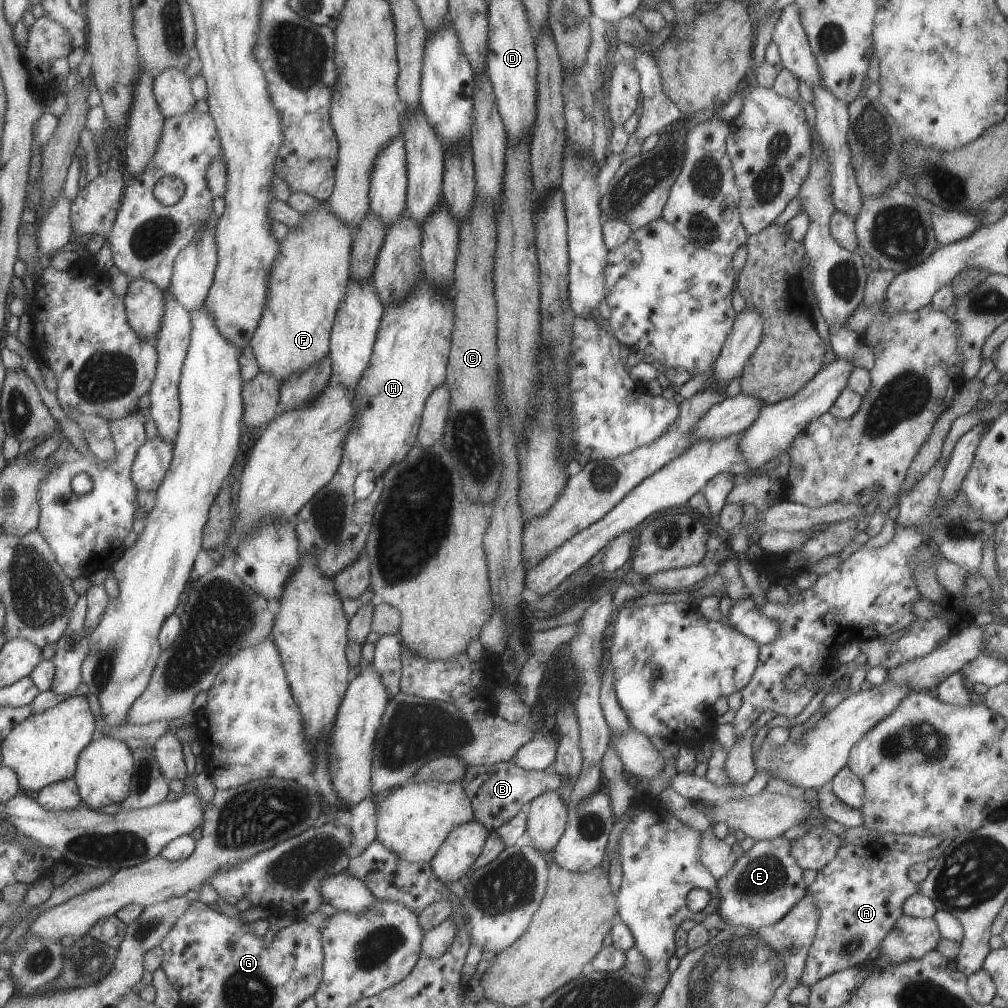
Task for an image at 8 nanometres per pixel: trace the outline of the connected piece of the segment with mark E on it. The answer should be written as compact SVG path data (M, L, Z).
M777 837L755 841L746 852L738 852L731 870L716 880L719 904L715 912L727 925L758 929L775 924L805 896L807 888L801 874L803 869L793 860L787 839Z

